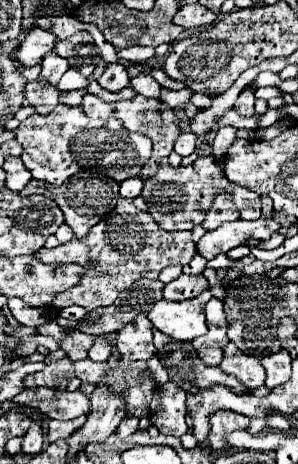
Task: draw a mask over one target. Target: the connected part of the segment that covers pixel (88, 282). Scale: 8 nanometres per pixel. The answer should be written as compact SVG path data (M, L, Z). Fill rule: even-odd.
M118 199L118 205L114 211L104 217L86 239L72 239L66 245L58 245L54 249L42 249L34 253L34 257L42 259L44 263L80 263L86 267L86 275L82 277L82 283L78 287L72 287L70 291L64 291L54 299L54 305L58 309L80 305L88 311L94 311L98 307L108 307L116 301L116 297L128 289L134 281L146 277L146 279L158 279L158 273L168 265L186 265L196 255L196 245L192 241L190 231L176 231L168 233L162 231L150 213L142 213L134 207L132 199ZM96 259L96 267L88 271L88 261Z

